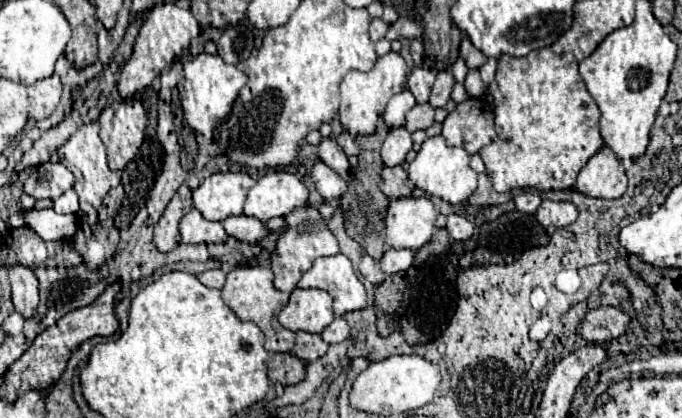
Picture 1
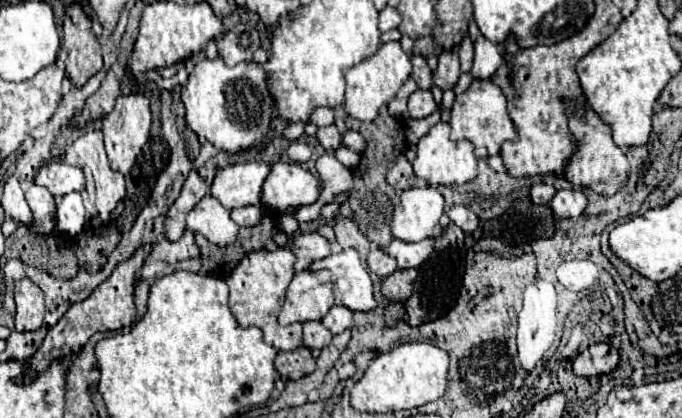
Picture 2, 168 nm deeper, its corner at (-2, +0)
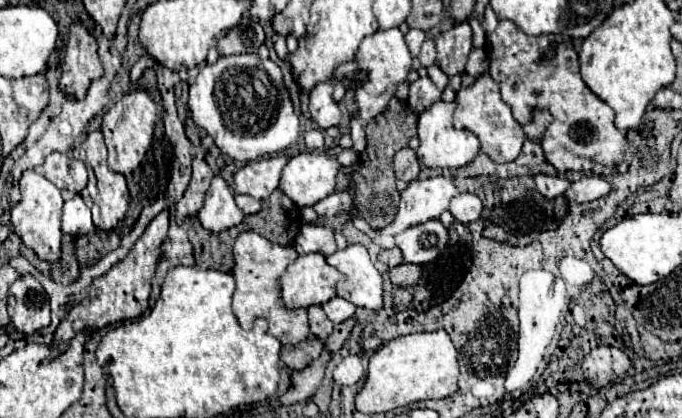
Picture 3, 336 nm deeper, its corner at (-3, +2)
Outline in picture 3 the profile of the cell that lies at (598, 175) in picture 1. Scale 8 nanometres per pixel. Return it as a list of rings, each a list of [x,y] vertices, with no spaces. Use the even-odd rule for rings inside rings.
[[[499,20],[499,26],[493,34],[489,34],[489,46],[487,46],[487,58],[489,58],[489,74],[501,88],[501,98],[507,102],[513,110],[513,118],[523,126],[533,120],[533,110],[547,110],[553,116],[553,122],[547,126],[545,134],[541,136],[539,144],[545,152],[545,160],[557,168],[559,174],[563,172],[583,172],[583,174],[613,174],[613,172],[625,172],[631,164],[629,144],[625,138],[625,132],[619,132],[613,124],[615,112],[599,98],[595,96],[589,86],[583,82],[579,74],[579,56],[575,52],[573,40],[569,36],[545,36],[545,38],[531,38],[527,36],[515,22],[511,20]],[[547,44],[555,46],[553,58],[547,56]]]

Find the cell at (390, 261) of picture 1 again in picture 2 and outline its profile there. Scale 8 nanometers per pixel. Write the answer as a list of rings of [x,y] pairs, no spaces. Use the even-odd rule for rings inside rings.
[[[430,238],[414,242],[414,244],[408,244],[408,242],[402,242],[402,240],[392,240],[390,246],[386,248],[386,254],[396,258],[398,270],[418,268],[430,256],[432,246],[434,246],[434,242]]]

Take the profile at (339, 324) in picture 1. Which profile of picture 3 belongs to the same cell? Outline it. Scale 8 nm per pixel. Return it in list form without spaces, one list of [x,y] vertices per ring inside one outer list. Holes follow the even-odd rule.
[[[335,296],[335,298],[331,298],[329,302],[323,304],[323,310],[325,310],[325,314],[327,314],[335,324],[341,324],[343,320],[347,320],[347,318],[353,316],[355,306],[353,306],[349,300],[343,300],[343,298]]]

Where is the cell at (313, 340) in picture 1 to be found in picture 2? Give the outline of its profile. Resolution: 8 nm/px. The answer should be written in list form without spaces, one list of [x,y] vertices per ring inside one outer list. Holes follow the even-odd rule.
[[[306,322],[304,324],[304,346],[310,350],[322,350],[332,340],[330,330],[326,330],[320,322]]]

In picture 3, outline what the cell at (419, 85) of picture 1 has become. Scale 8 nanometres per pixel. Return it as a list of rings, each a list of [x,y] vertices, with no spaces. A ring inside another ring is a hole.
[[[425,40],[423,46],[421,46],[421,52],[419,52],[419,60],[425,68],[429,68],[431,64],[435,64],[435,42],[433,40]]]

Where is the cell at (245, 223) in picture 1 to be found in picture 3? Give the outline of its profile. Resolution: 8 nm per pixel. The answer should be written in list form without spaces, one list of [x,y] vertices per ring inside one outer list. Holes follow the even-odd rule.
[[[235,194],[235,202],[245,214],[255,214],[261,210],[261,202],[255,200],[253,196],[247,196],[247,194]]]

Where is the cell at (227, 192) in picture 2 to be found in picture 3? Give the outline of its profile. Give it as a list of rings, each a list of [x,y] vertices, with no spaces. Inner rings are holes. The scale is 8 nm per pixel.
[[[285,156],[261,158],[261,160],[249,162],[233,176],[233,192],[239,192],[239,194],[243,192],[257,200],[267,198],[279,186],[281,170],[285,168],[287,162],[289,158]]]

